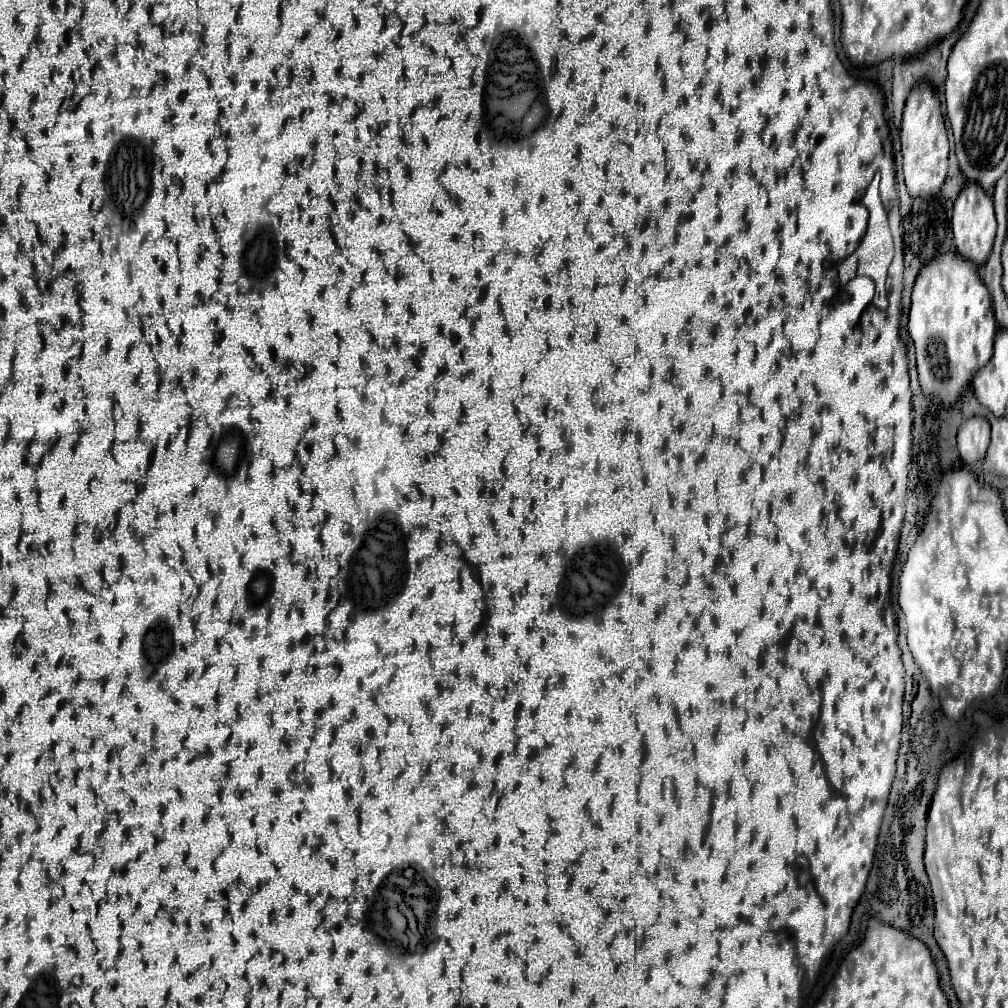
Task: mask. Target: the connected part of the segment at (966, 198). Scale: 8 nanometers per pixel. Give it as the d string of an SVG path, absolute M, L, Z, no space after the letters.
M967 182L967 186L959 192L959 196L953 204L951 228L953 228L957 252L975 264L983 264L987 260L987 254L991 252L993 240L995 240L997 222L995 222L995 214L991 210L991 204L993 204L993 200L989 198L987 190L983 190L977 182Z

